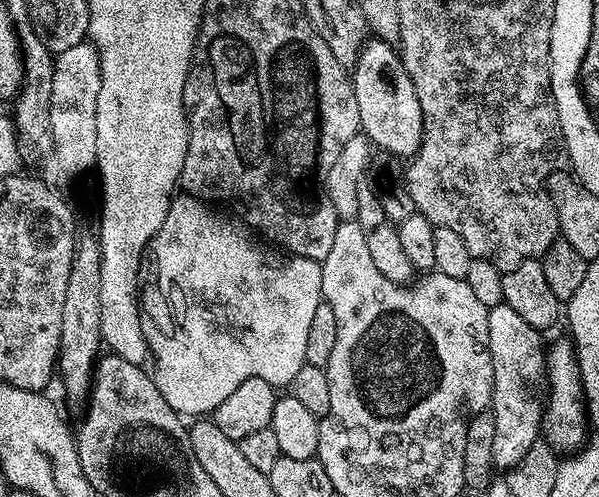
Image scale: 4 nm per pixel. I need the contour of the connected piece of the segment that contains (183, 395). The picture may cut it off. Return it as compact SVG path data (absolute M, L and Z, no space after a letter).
M184 192L178 193L174 197L173 203L169 205L167 220L163 220L163 224L149 242L147 273L139 286L141 327L143 336L149 345L151 363L153 362L153 366L151 365L153 383L159 388L163 400L167 400L167 404L171 404L173 411L182 416L188 416L188 414L197 414L193 416L212 415L213 410L219 408L219 404L223 404L223 400L227 400L227 396L231 396L231 392L235 392L235 388L239 388L239 384L243 384L243 380L248 378L267 380L267 384L271 384L275 388L288 387L295 380L299 368L303 368L307 364L305 360L307 332L311 328L311 319L315 317L315 308L319 308L319 304L323 301L321 296L323 276L318 259L286 256L254 237L249 227L240 218L230 216L228 213L220 214L220 212L225 213L214 208L210 203L202 202L199 198L193 198Z

